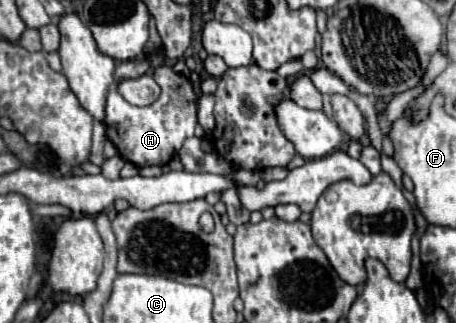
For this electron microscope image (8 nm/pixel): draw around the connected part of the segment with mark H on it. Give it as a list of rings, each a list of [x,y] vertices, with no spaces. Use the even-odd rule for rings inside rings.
[[[172,67],[154,69],[156,83],[160,85],[160,97],[148,107],[132,107],[124,101],[118,89],[112,85],[106,101],[106,137],[118,147],[120,155],[136,167],[146,165],[168,165],[170,159],[180,151],[182,143],[194,137],[198,125],[198,95],[188,77],[176,73]]]

